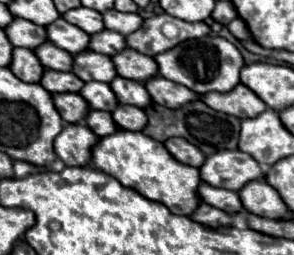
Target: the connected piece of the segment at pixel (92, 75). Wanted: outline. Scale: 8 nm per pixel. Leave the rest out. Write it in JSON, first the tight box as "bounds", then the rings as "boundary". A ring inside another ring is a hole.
{"bounds":[74,51,118,83],"boundary":[[[84,51],[74,55],[74,75],[78,75],[82,81],[102,81],[110,83],[118,73],[110,57],[94,53],[94,51]]]}

